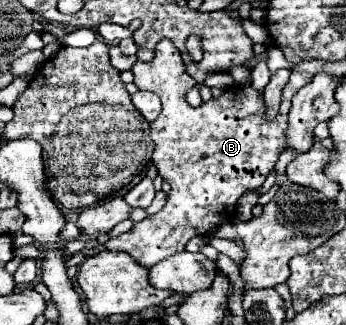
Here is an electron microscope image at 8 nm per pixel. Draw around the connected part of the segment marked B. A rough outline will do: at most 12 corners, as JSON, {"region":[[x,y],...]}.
{"region":[[252,86],[162,102],[160,212],[110,238],[150,268],[234,218],[284,150]]}

